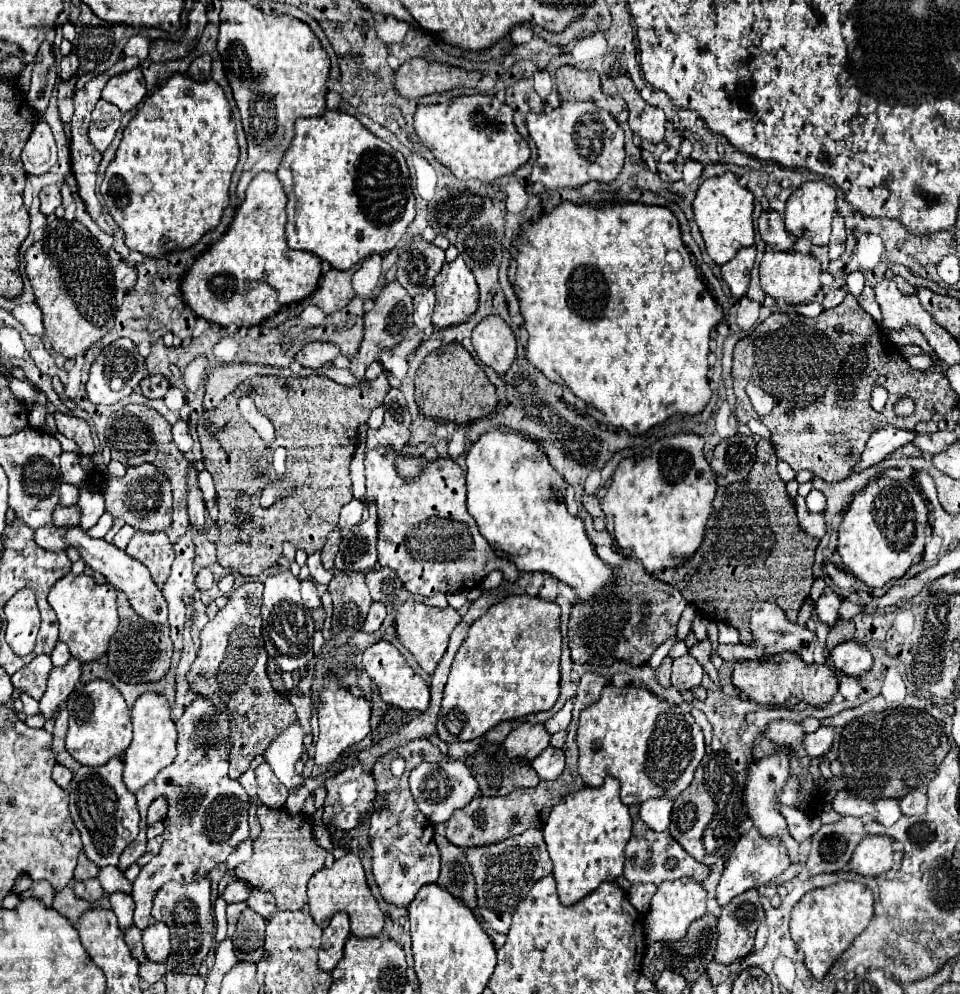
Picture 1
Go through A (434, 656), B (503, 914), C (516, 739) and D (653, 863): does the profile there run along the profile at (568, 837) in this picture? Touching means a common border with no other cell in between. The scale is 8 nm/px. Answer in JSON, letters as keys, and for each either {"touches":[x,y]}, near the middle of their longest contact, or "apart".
{"A":"apart","B":{"touches":[547,850]},"C":"apart","D":{"touches":[629,839]}}

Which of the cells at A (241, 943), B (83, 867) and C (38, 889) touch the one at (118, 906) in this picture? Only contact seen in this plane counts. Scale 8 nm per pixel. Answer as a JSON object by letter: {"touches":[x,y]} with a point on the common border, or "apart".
{"A":"apart","B":"apart","C":"apart"}

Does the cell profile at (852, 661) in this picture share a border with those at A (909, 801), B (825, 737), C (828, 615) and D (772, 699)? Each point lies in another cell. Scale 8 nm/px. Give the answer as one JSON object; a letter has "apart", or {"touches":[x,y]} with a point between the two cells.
{"A":"apart","B":"apart","C":"apart","D":{"touches":[833,668]}}

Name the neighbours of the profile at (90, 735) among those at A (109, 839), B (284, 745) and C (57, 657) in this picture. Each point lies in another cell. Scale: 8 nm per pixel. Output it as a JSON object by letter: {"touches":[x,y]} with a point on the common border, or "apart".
{"A":{"touches":[103,764]},"B":"apart","C":"apart"}

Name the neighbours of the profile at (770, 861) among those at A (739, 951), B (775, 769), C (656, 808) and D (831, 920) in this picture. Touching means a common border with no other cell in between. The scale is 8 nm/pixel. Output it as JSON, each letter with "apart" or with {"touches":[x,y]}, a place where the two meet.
{"A":{"touches":[739,894]},"B":{"touches":[776,840]},"C":"apart","D":"apart"}

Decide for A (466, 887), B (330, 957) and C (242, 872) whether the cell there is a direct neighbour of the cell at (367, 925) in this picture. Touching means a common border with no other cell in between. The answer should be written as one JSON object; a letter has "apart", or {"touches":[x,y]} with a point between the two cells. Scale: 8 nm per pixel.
{"A":"apart","B":{"touches":[347,917]},"C":{"touches":[307,884]}}

